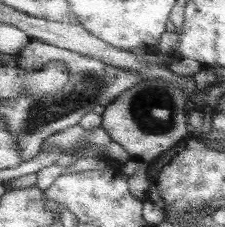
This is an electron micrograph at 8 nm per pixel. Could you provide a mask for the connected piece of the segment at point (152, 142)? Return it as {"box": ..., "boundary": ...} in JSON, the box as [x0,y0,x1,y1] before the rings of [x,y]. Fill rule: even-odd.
{"box":[102,80,189,164],"boundary":[[[144,80],[106,108],[102,128],[121,145],[130,158],[149,164],[183,142],[189,134],[189,99],[183,89],[169,83]]]}

